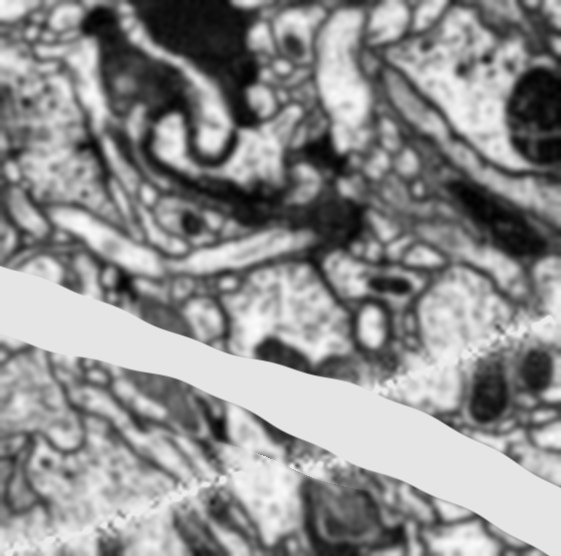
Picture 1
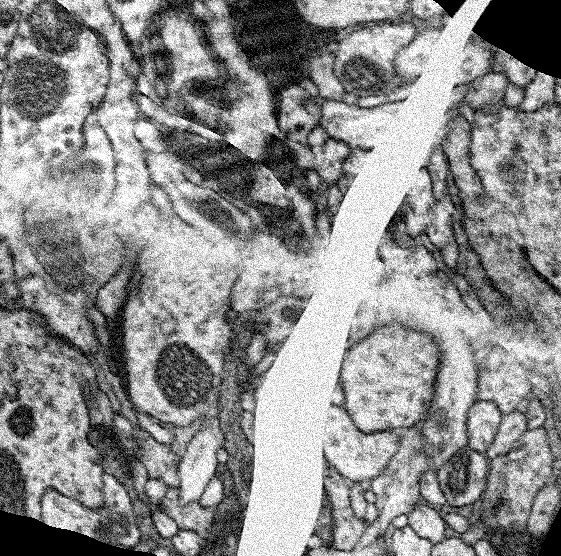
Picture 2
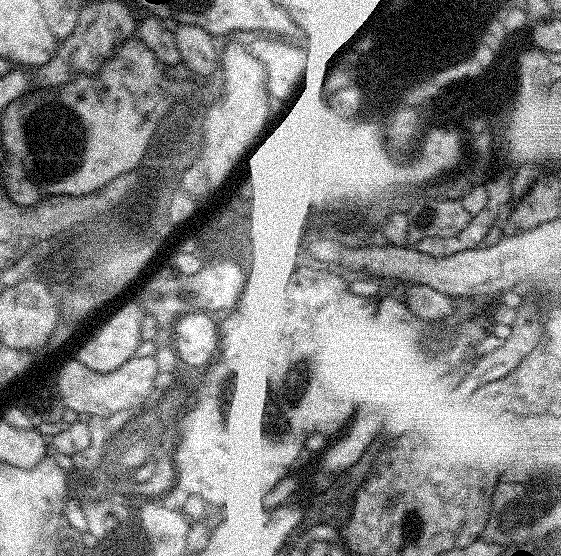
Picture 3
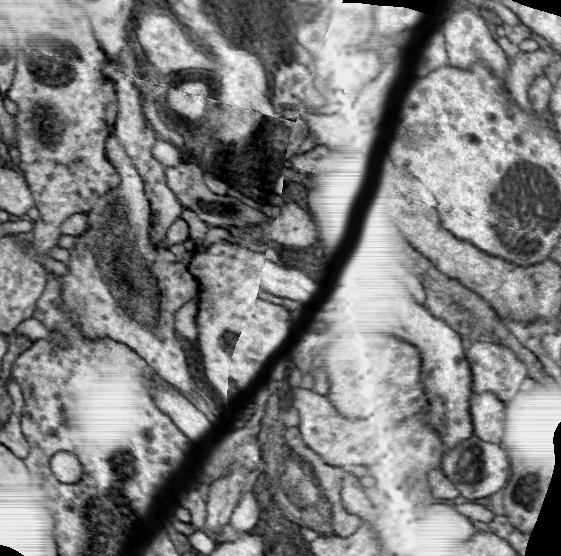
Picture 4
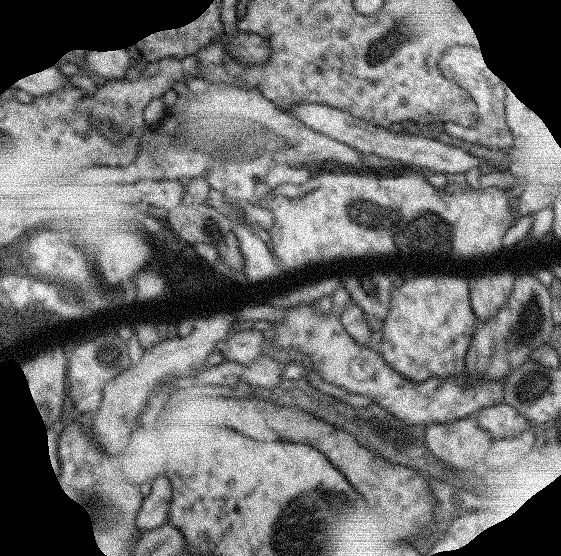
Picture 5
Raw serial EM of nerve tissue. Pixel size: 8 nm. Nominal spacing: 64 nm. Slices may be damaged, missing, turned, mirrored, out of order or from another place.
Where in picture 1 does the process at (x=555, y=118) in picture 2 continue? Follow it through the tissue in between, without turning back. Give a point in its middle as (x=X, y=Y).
(x=521, y=110)

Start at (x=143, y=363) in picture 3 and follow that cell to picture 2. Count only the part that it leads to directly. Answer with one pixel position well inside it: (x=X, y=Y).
(x=353, y=454)

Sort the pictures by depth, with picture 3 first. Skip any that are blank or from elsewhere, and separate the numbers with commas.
3, 1, 5, 4, 2

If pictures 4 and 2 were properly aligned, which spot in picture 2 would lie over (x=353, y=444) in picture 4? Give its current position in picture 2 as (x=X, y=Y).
(x=365, y=462)

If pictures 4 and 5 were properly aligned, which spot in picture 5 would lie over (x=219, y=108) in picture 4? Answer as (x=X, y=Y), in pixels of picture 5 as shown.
(x=137, y=288)

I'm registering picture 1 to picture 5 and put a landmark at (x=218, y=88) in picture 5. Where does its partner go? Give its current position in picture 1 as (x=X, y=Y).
(x=104, y=392)

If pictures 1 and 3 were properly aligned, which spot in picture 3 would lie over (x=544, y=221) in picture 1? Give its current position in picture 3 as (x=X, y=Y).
(x=41, y=242)

